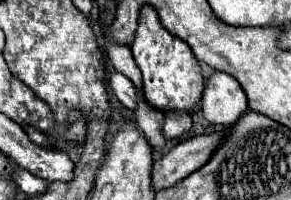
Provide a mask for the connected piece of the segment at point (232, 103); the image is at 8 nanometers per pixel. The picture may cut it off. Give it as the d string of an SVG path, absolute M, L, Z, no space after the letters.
M213 71L205 81L201 103L205 119L215 125L231 125L247 111L247 97L241 85L237 79L221 71Z

